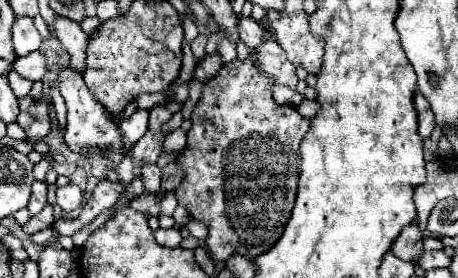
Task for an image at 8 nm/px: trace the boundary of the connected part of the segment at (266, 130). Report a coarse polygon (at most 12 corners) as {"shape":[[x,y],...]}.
{"shape":[[282,47],[224,63],[192,111],[178,205],[214,261],[280,239],[310,127]]}

